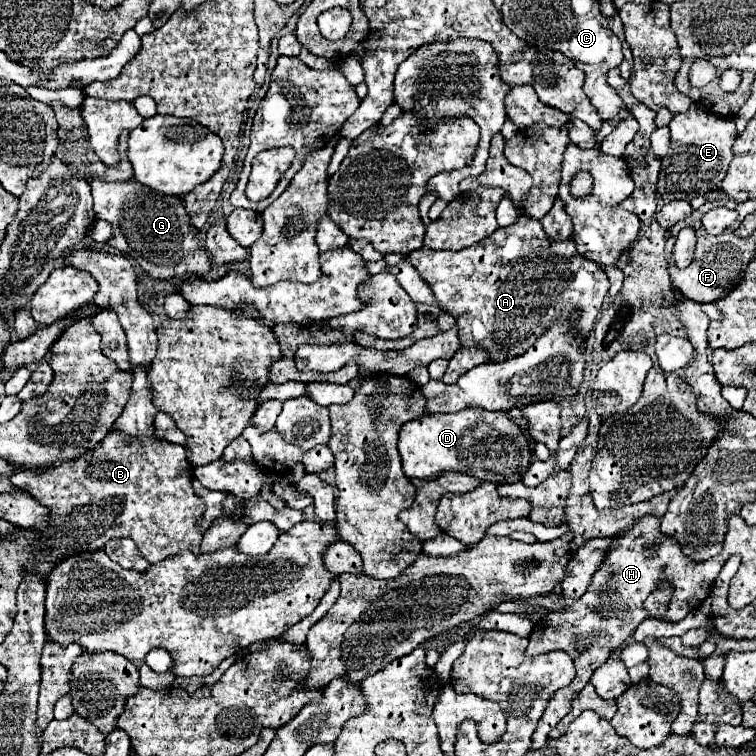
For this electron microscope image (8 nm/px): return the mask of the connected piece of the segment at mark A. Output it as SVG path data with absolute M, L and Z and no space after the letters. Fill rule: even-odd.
M520 215L512 227L460 251L420 247L406 255L420 277L430 285L440 307L456 317L462 347L486 347L490 361L522 355L558 319L580 311L578 335L586 337L608 293L608 277L600 265L576 251L572 239L550 241L542 223ZM436 277L444 277L436 281Z

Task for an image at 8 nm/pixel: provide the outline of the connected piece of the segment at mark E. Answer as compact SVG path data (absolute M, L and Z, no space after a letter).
M692 105L686 113L672 117L670 135L672 143L668 155L662 159L658 195L664 197L664 201L692 201L694 197L706 195L710 189L720 187L732 161L732 145L738 135L734 119L724 119L716 113L710 113L708 109L702 109L702 105Z

